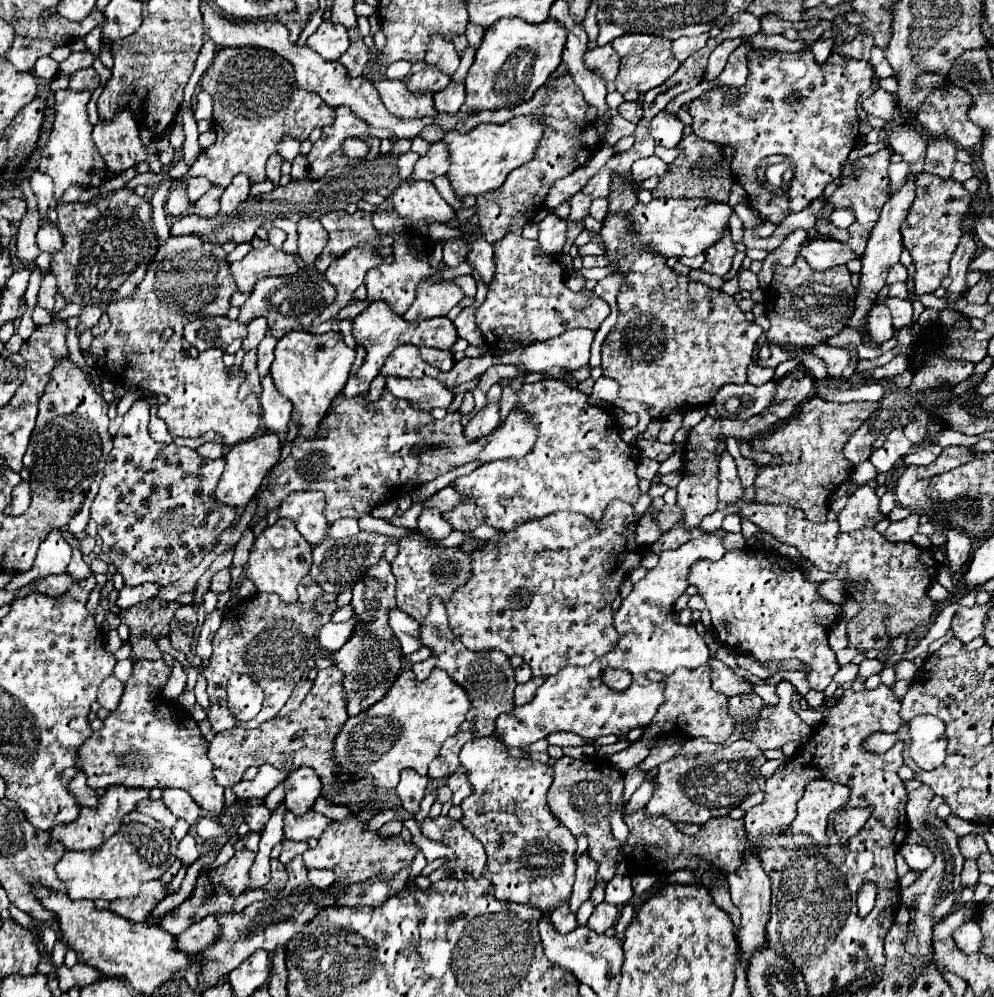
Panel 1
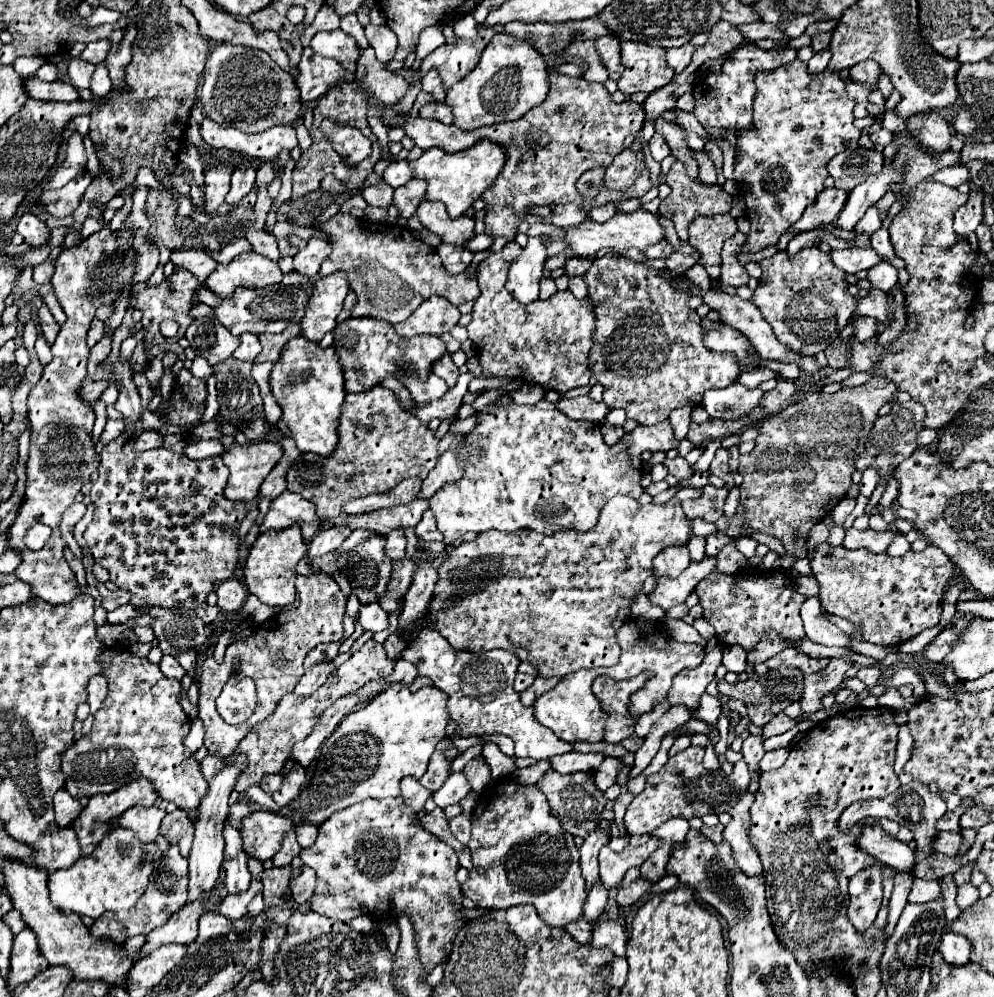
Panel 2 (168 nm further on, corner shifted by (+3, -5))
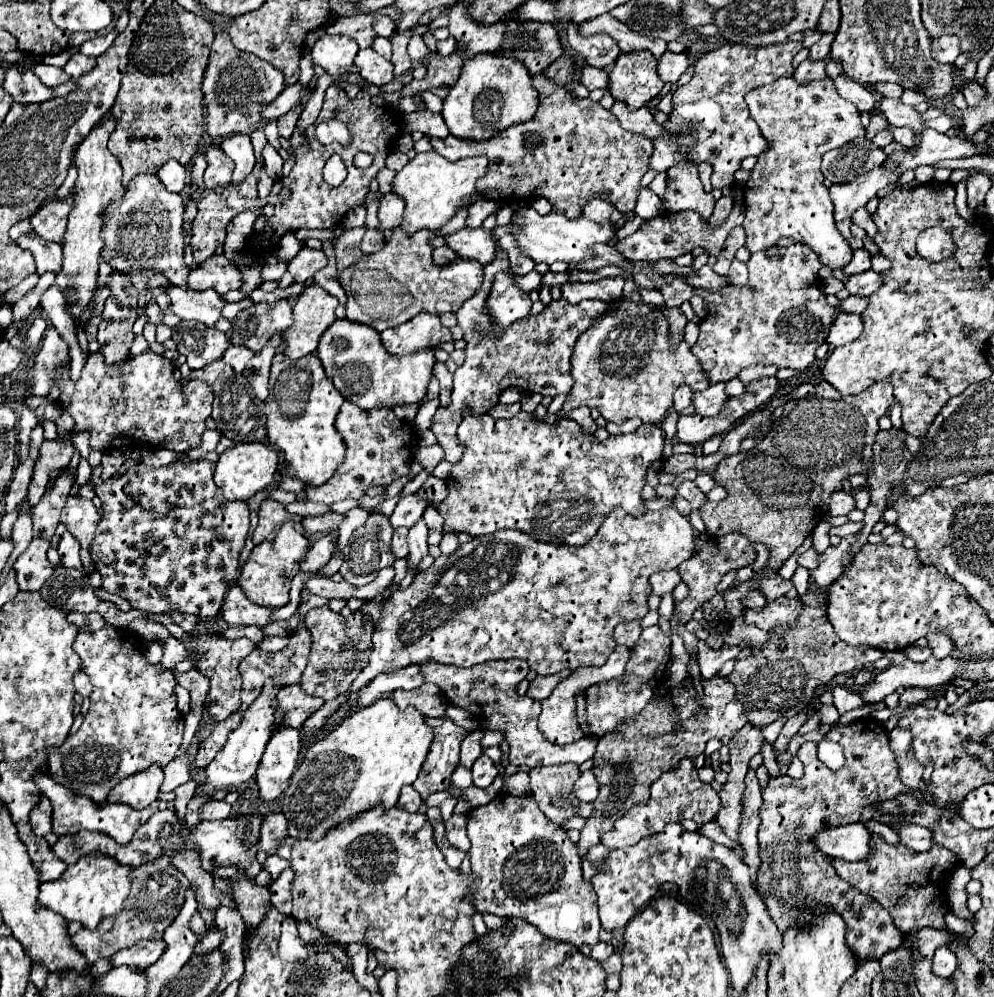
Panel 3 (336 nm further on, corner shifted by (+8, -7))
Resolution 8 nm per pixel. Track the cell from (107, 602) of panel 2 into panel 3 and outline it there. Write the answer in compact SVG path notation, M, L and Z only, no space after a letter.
M63 533L61 535L61 543L59 543L59 555L61 555L61 563L69 569L81 569L81 559L79 559L79 541L71 535L71 533Z

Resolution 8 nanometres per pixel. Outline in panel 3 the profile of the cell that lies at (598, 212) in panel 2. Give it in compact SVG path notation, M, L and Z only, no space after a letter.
M591 199L585 207L583 207L583 217L587 217L587 219L591 219L591 221L611 221L611 223L615 223L615 221L619 221L623 215L613 207L613 205L609 205L607 201L603 201L603 199Z

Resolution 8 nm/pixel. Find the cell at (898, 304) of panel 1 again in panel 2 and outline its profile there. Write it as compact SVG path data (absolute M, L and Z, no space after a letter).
M872 289L868 293L868 297L860 299L858 301L858 307L856 307L856 313L858 315L868 315L868 317L874 317L882 323L888 323L890 317L888 317L888 311L890 311L892 303L888 299L888 295L880 289Z

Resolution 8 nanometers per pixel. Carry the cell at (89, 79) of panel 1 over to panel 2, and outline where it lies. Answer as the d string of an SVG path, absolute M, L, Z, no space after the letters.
M72 59L70 67L68 67L68 75L70 75L70 83L76 89L88 89L90 87L90 79L94 73L94 65L82 59Z

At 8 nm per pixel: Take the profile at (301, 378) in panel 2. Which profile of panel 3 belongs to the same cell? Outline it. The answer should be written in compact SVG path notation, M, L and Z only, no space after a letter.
M279 355L285 369L279 377L269 379L269 397L265 399L265 429L269 443L279 447L285 457L285 471L303 485L323 485L333 477L335 469L345 459L345 441L335 429L335 417L343 397L327 379L319 357L307 355L299 361L287 361Z

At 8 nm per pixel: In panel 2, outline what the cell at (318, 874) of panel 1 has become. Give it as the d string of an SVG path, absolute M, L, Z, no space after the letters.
M304 867L302 873L296 871L296 879L292 879L292 895L296 903L310 901L314 893L314 881L316 881L316 873L310 867Z

